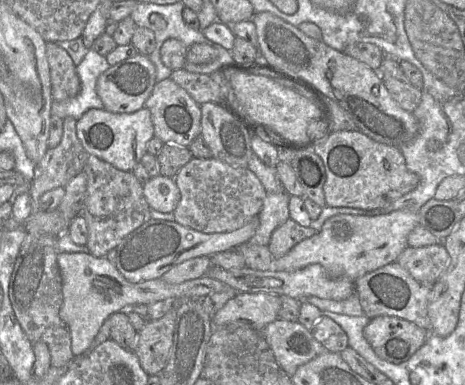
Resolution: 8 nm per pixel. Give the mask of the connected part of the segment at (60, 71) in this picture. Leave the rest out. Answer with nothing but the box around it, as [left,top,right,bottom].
[46,42,81,101]

